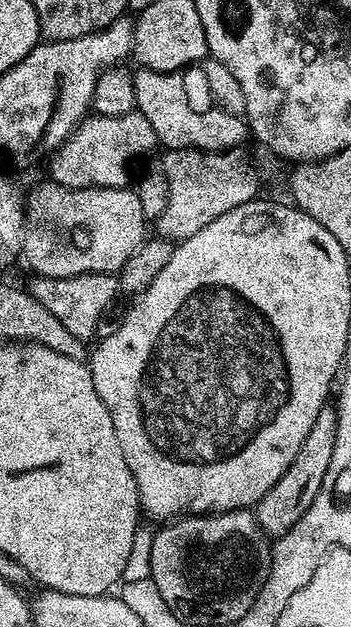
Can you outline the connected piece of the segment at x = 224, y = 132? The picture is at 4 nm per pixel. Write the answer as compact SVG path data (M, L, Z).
M138 69L132 76L135 89L134 106L155 129L157 142L163 148L217 153L241 148L241 143L248 139L248 124L243 116L222 111L216 106L211 106L210 111L197 111L182 88L181 74Z

